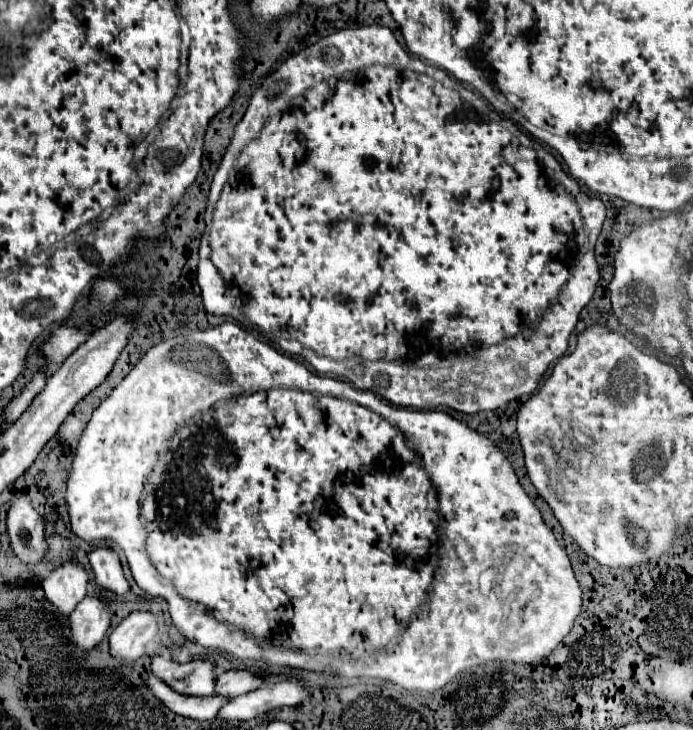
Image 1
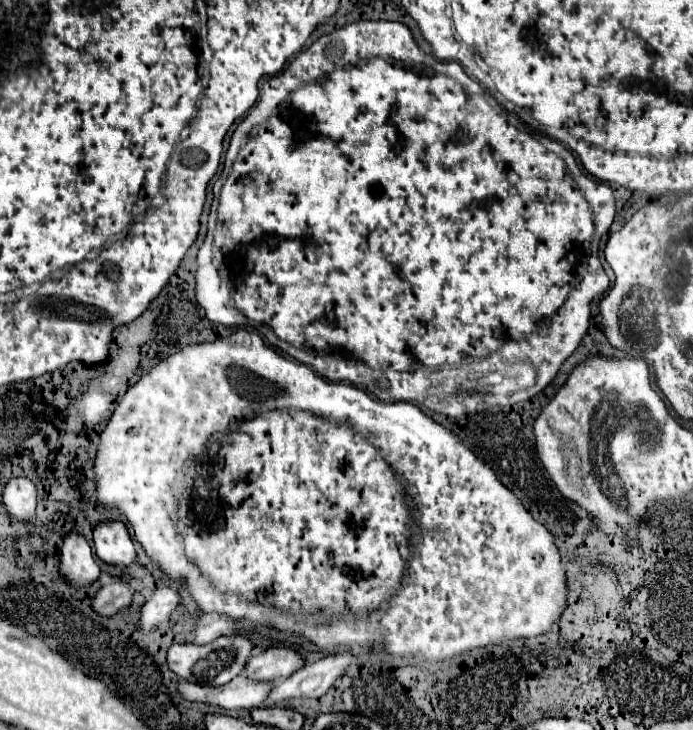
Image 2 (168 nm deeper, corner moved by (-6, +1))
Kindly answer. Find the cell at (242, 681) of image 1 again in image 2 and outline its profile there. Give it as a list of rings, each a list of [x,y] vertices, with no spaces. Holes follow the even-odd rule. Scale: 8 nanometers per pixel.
[[[270,647],[252,655],[246,675],[254,681],[280,681],[304,665],[304,657],[288,647]]]

